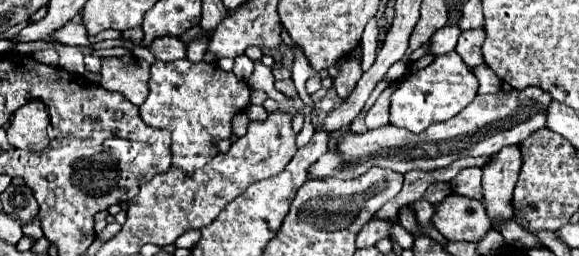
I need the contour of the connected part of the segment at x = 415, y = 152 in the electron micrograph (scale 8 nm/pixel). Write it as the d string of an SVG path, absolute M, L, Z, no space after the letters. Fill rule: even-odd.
M536 87L522 91L498 91L494 95L476 95L476 99L448 121L432 123L422 133L412 133L402 127L384 125L370 129L362 135L346 131L336 145L336 151L326 151L308 169L308 179L356 179L364 175L370 167L386 167L396 173L406 173L412 169L434 171L450 165L460 157L488 157L498 153L506 145L518 145L530 131L538 131L546 125L546 115L542 107L552 103L550 95Z

